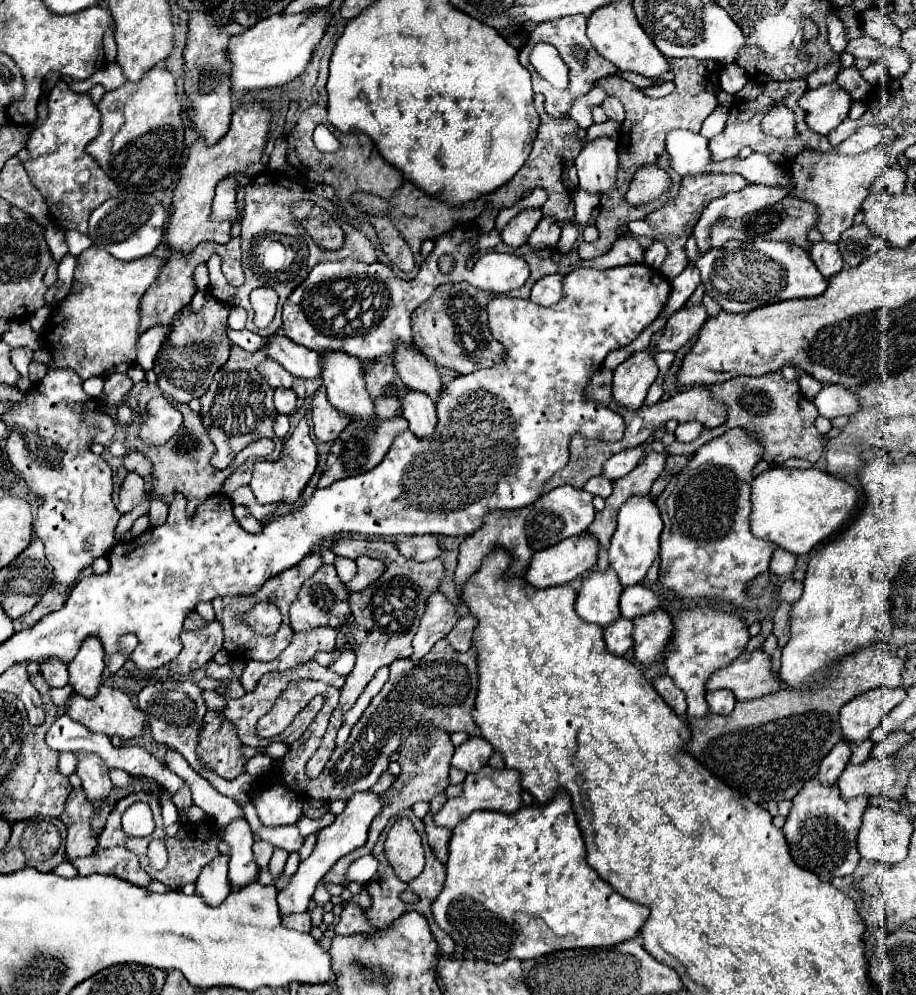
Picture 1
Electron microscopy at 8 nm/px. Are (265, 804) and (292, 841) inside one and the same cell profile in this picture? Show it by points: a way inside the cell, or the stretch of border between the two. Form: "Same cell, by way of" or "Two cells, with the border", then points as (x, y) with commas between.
Two cells, with the border (252, 801), (253, 805), (255, 806), (257, 815), (259, 816), (259, 819), (261, 820), (261, 823), (263, 825), (273, 828), (297, 824)

